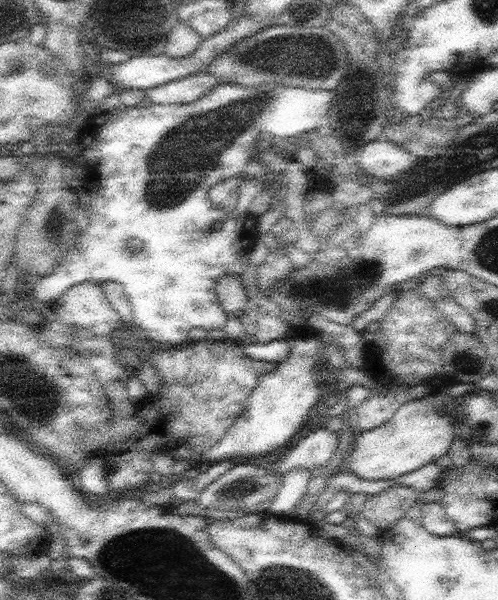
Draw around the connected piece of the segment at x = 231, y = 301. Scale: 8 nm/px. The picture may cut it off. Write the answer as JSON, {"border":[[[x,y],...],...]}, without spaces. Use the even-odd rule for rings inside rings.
{"border":[[[225,274],[216,285],[216,295],[225,314],[239,317],[247,303],[247,292],[241,276]]]}

